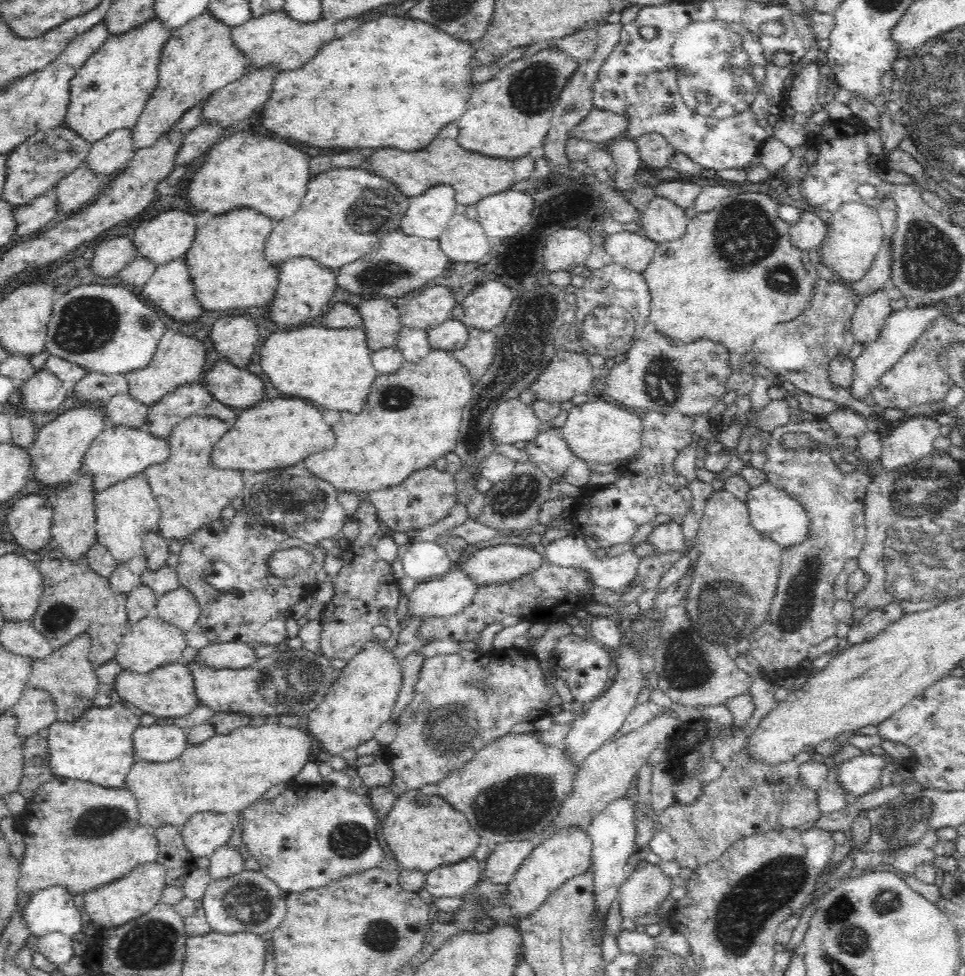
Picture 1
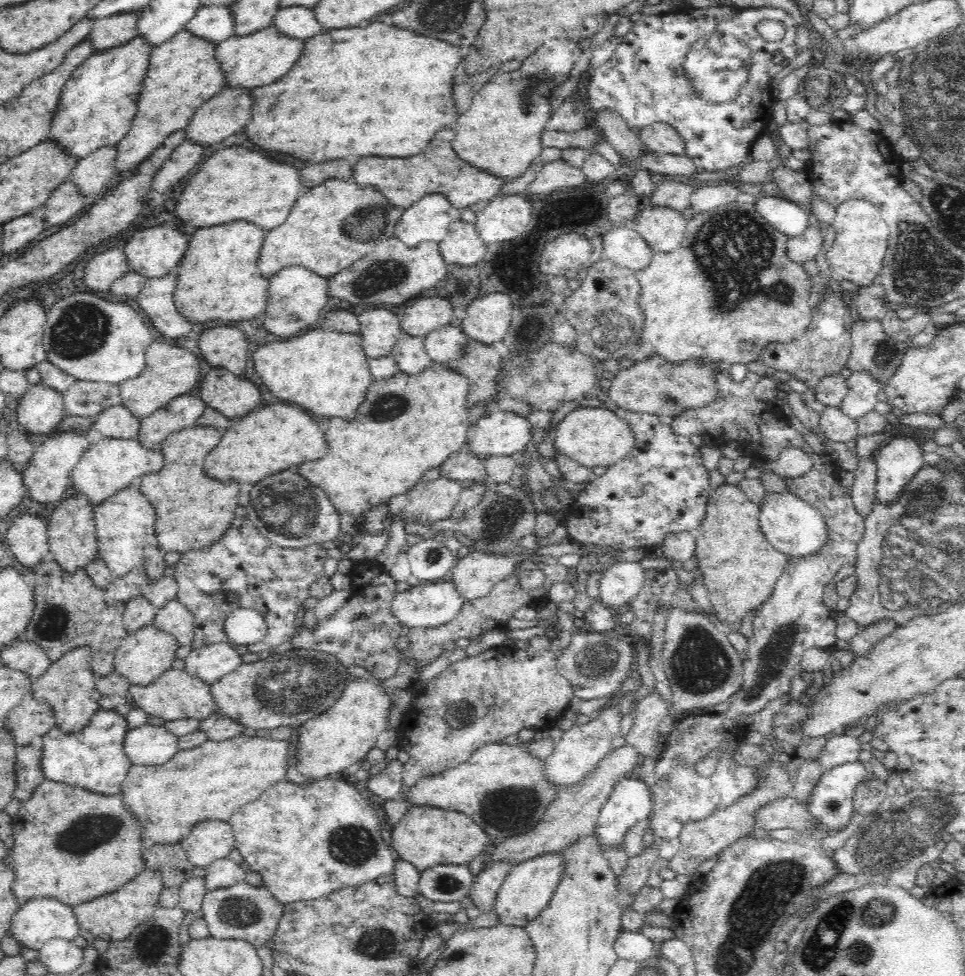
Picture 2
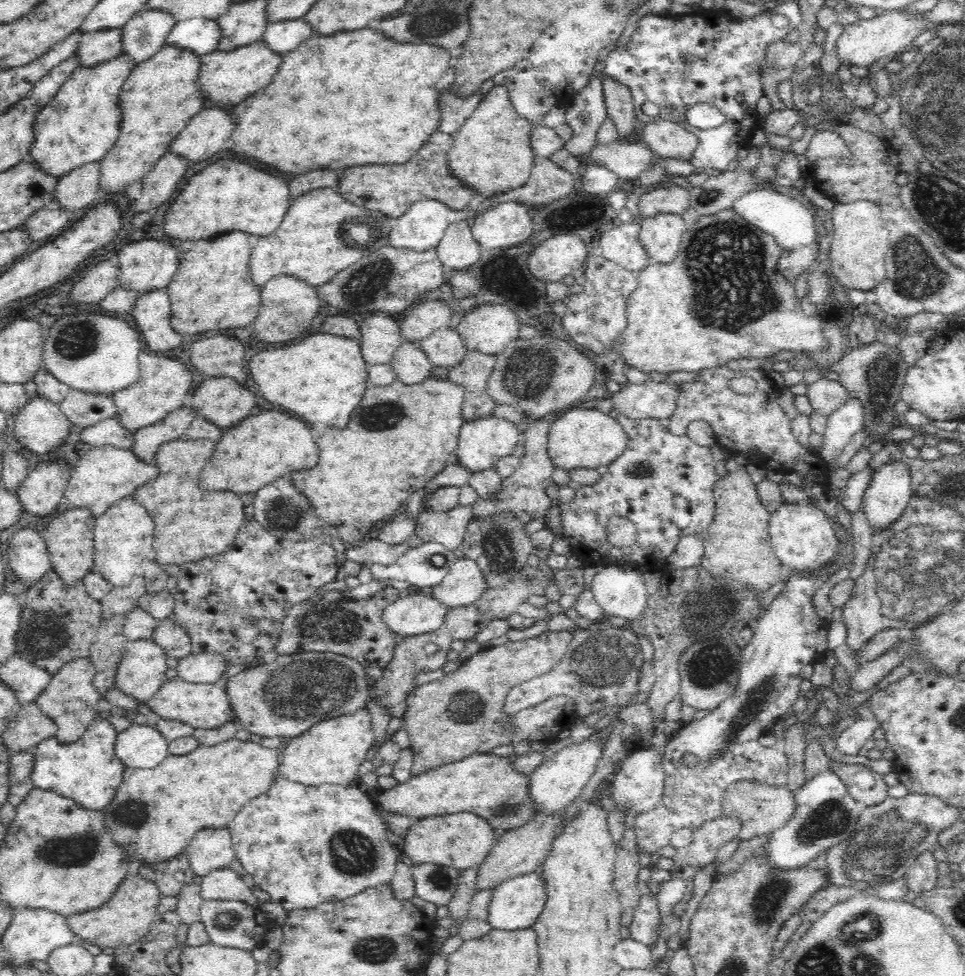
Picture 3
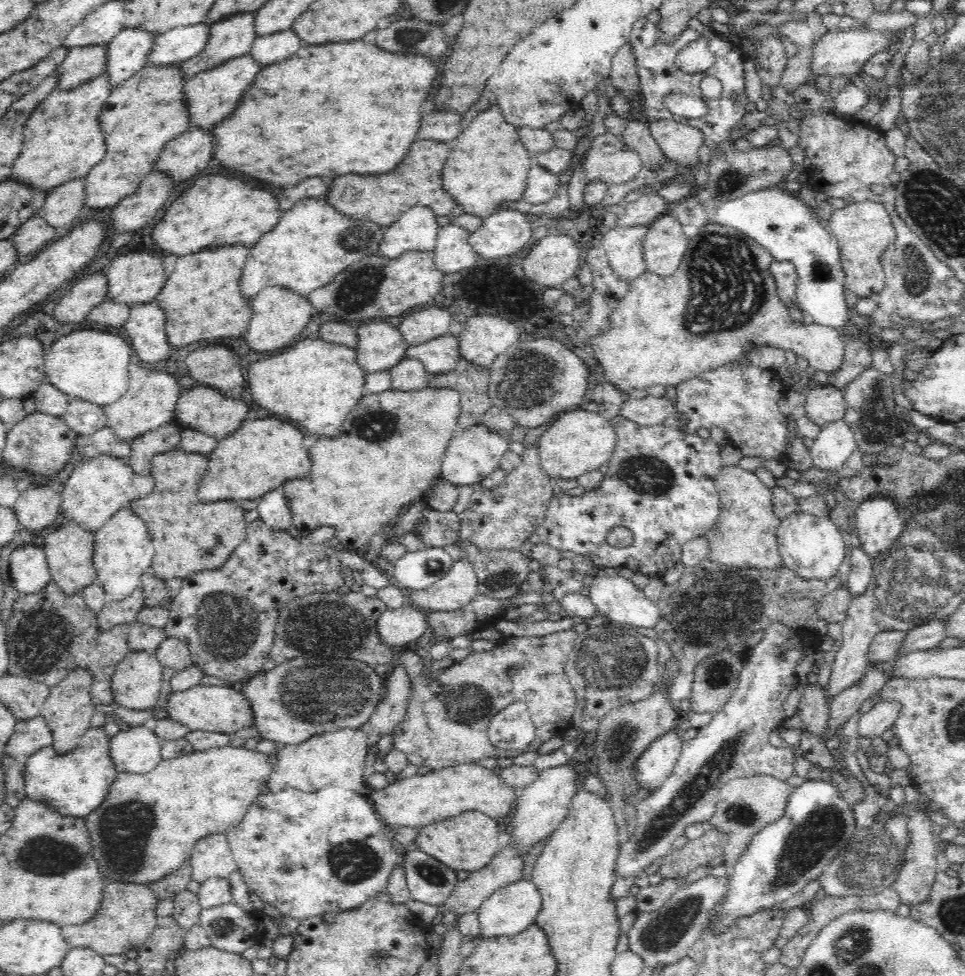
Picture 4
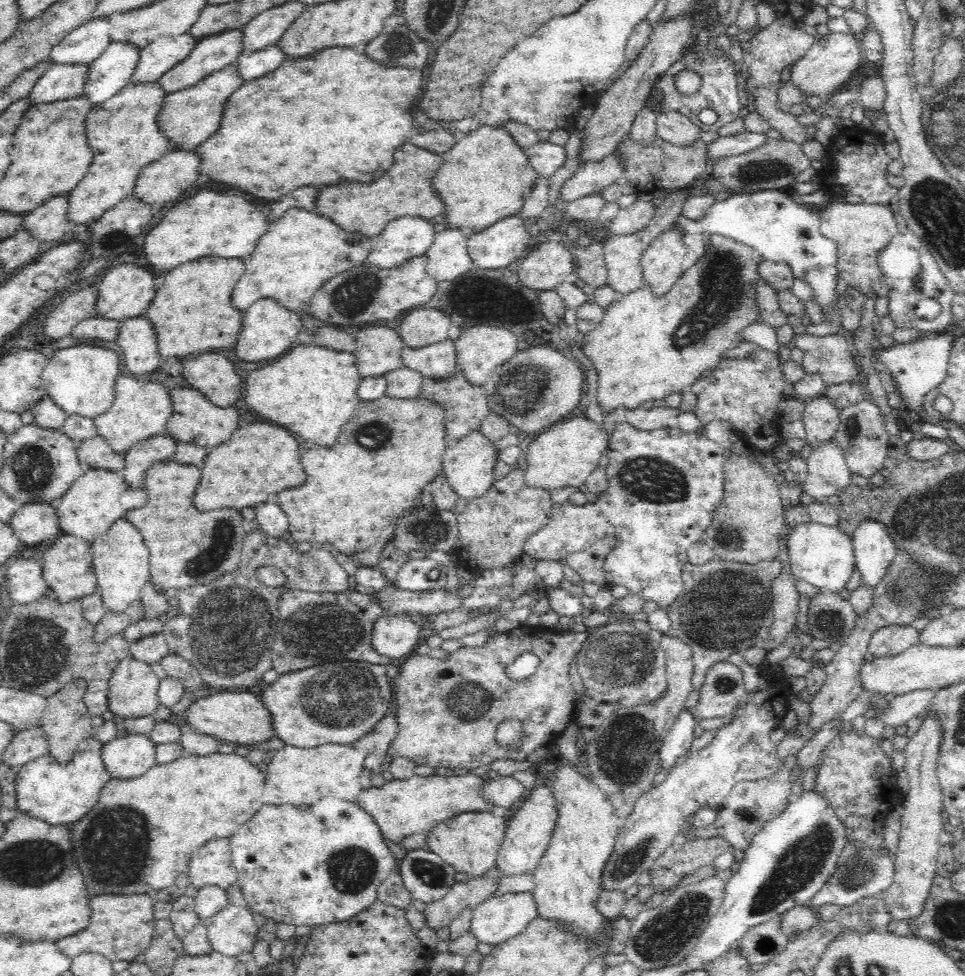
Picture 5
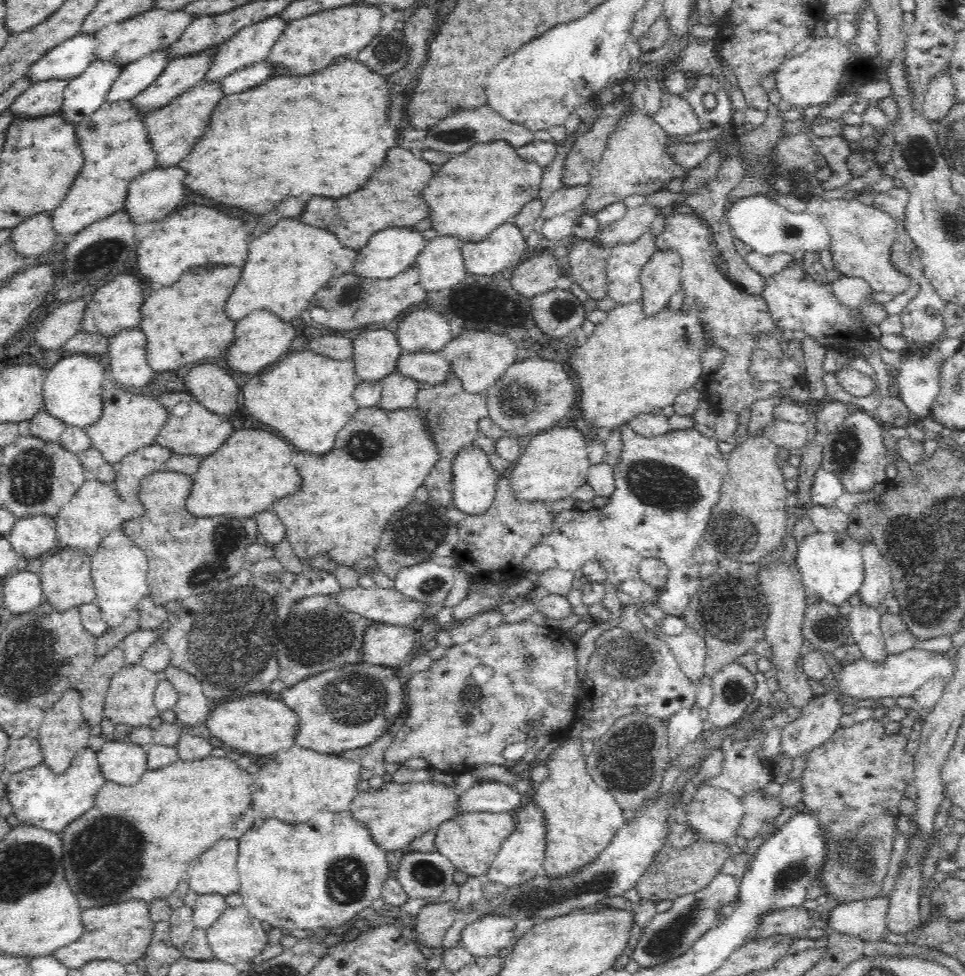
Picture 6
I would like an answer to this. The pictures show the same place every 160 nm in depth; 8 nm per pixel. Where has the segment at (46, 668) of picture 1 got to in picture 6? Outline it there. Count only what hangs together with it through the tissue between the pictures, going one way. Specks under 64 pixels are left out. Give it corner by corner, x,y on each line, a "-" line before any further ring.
73,689
68,690
44,714
45,716
37,736
37,741
43,754
43,763
54,774
62,774
70,768
73,758
82,748
85,748
90,738
90,728
87,726
81,710
80,693

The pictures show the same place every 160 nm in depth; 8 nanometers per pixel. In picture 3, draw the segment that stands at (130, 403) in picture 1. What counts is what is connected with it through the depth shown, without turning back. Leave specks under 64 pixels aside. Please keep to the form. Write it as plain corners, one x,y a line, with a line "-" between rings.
106,419
94,426
83,429
82,442
96,446
114,446
114,448
132,449
132,433
121,428
117,419

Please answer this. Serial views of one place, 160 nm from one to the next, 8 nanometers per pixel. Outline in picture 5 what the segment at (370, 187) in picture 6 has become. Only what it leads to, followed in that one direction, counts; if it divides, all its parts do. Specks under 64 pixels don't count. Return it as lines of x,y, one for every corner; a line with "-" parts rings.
402,144
393,156
393,164
389,170
377,180
367,184
360,184
358,182
344,182
342,186
332,186
332,188
324,188
318,192
316,196
316,203
314,213
320,217
327,218
340,226
340,229
346,233
357,233
362,237
368,238
372,241
382,234
385,226
394,220
402,217
416,217
422,220
430,220
443,213
442,201
436,197
432,191
432,180
434,174
442,166
444,160
443,156
438,156
433,152
424,150
423,148
416,148
412,144

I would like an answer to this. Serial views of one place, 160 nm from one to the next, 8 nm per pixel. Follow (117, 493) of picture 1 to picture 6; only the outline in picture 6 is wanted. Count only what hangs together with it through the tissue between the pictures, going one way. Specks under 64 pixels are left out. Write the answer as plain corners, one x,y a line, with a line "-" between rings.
114,530
102,539
100,548
91,557
91,577
95,584
95,603
101,610
108,628
117,629
130,612
137,610
140,600
149,596
146,570
148,562
144,552
138,546
134,546
134,542
128,536

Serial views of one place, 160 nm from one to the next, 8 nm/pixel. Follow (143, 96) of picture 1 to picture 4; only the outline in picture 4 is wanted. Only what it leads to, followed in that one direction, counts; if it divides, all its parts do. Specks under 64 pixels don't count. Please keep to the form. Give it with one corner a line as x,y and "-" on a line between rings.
105,73
74,90
55,88
25,122
21,151
10,181
47,194
69,181
84,179
102,161
105,153
98,116
110,92

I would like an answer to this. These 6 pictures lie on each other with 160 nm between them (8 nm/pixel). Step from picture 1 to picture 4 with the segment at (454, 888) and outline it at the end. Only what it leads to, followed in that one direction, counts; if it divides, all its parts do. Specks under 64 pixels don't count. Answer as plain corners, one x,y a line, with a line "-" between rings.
420,848
408,851
399,865
404,869
411,898
418,902
439,906
457,883
455,870

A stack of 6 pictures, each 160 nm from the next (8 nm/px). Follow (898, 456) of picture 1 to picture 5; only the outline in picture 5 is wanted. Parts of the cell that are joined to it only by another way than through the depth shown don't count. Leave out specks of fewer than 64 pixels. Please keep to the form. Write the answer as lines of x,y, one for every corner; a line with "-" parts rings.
866,520
853,532
854,554
858,572
869,590
874,590
888,574
897,550
887,530
873,520

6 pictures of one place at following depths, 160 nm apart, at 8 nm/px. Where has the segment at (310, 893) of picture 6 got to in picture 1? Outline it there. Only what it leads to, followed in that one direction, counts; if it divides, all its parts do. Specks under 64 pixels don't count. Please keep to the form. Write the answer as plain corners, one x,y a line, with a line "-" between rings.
329,784
300,788
296,792
286,790
274,800
258,800
238,814
239,824
242,824
242,842
248,850
246,854
257,860
261,873
288,895
321,889
330,882
378,868
385,856
376,838
377,820
375,810
366,798
349,788

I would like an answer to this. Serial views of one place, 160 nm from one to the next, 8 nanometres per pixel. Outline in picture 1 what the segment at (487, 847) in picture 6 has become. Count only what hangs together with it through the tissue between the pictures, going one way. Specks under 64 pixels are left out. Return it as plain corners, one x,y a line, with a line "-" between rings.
409,791
398,796
396,804
382,820
383,836
400,868
430,872
438,866
454,864
472,857
481,842
481,836
468,819
454,810
442,798
420,791

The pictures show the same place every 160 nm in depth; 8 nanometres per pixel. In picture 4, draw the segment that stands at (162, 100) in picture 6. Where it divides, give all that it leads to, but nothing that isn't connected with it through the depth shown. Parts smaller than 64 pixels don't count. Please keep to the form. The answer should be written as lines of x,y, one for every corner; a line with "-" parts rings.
252,13
234,14
233,17
210,26
209,37
202,52
179,64
183,80
222,66
230,59
249,54
250,47
257,38
254,17

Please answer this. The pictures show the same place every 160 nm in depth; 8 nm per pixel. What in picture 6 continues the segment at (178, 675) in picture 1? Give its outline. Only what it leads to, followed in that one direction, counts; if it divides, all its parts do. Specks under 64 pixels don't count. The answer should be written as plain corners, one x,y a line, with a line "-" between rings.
258,695
220,702
218,706
212,707
206,727
213,737
219,738
224,745
232,746
240,754
268,756
290,750
297,745
301,719
284,701

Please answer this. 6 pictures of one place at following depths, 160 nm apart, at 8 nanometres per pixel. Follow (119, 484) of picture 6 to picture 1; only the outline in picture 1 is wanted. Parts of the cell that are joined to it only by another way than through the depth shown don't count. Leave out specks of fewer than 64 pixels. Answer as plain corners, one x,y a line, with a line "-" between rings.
203,381
178,386
174,392
149,407
146,424
149,433
167,439
176,424
190,415
200,414
212,401
213,397

